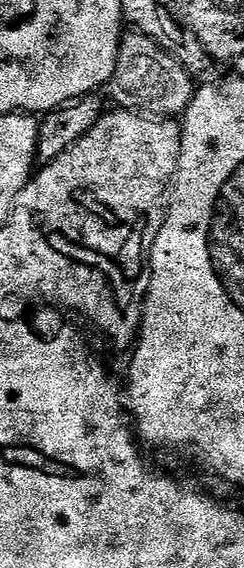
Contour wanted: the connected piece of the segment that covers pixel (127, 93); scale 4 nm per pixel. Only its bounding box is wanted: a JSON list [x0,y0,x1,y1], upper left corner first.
[107,31,195,118]

